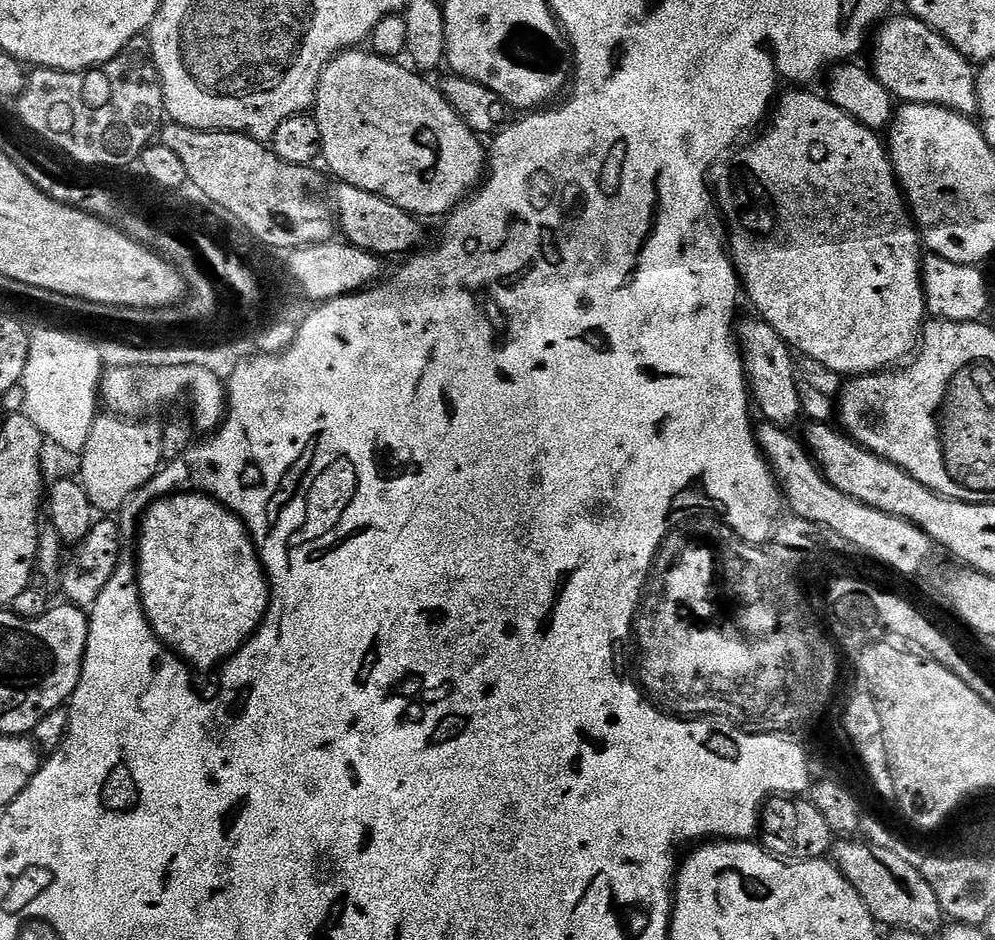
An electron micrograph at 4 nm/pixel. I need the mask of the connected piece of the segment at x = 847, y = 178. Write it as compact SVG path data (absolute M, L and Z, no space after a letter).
M808 90L788 91L792 92L785 91L775 101L774 111L766 127L755 137L757 140L753 144L745 143L731 157L732 172L726 173L724 180L718 181L717 184L715 181L714 184L714 199L726 225L726 240L730 245L732 262L746 293L746 300L748 296L749 302L760 311L757 312L759 319L778 330L789 348L801 357L809 356L814 358L814 362L822 362L822 366L830 366L830 370L837 372L841 378L871 376L874 372L882 372L899 365L903 356L911 357L917 351L926 323L924 282L920 275L920 234L908 211L904 193L896 182L896 171L892 168L885 141L881 137L879 140L876 137L879 135L873 129L862 126L854 118L850 118L850 114L838 110L838 106L831 104L823 95L815 96L812 92L804 92Z

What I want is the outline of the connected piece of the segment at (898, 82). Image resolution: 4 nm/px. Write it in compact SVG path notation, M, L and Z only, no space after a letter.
M893 15L879 25L871 45L872 75L878 78L878 82L882 82L882 86L886 86L886 90L890 90L897 101L905 104L937 104L971 117L978 108L977 69L973 61L954 50L954 46L950 46L950 42L946 42L942 34L938 34L915 16L903 15Z

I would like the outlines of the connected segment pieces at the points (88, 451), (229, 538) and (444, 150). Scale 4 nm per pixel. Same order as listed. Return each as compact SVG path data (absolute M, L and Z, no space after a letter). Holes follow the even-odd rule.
M100 414L97 415L96 421L94 422L94 426L90 430L90 438L86 442L86 446L84 447L82 455L79 457L80 460L80 473L78 473L78 479L81 484L83 484L84 489L86 490L86 494L90 498L90 502L92 503L93 509L97 513L100 514L116 514L112 512L116 512L120 507L123 506L124 503L127 502L128 499L131 498L132 495L135 494L139 488L144 488L148 483L151 482L152 479L156 476L156 471L159 470L160 464L162 465L162 427L159 423L157 424L144 424L148 422L141 422L136 418L121 418L115 414Z
M189 487L185 492L176 492L173 496L164 496L161 500L154 501L145 510L144 517L140 520L140 533L137 534L136 541L133 544L125 543L123 545L120 553L120 565L124 568L132 568L132 588L136 588L136 602L140 606L141 613L150 618L165 616L164 624L168 629L162 632L164 645L178 648L182 654L186 654L198 666L204 666L208 674L214 670L220 656L226 656L232 648L238 646L238 642L245 642L252 637L254 631L252 608L267 609L268 604L276 599L276 580L272 580L272 568L268 568L268 560L264 557L264 544L260 544L260 540L256 540L256 532L252 532L252 524L248 524L248 520L244 520L244 512L236 512L236 508L232 508L232 496L216 496L216 492L208 492L208 488ZM175 616L180 616L181 624L176 624Z
M349 50L347 52L337 52L332 60L322 70L320 81L316 87L316 103L314 105L314 115L318 122L318 130L322 130L322 160L328 163L328 168L337 177L335 178L341 184L349 184L358 190L366 190L370 194L378 194L382 198L386 198L390 202L394 202L394 206L398 206L402 210L406 210L412 216L417 218L425 218L424 216L440 216L447 217L452 209L457 208L460 201L465 199L481 183L482 177L486 172L486 148L481 137L471 132L466 126L466 122L462 122L462 118L458 118L458 114L454 114L454 110L450 106L450 102L446 102L446 98L442 95L439 87L435 83L431 84L430 79L425 78L419 71L413 70L406 66L403 68L400 62L396 60L387 60L384 56L379 56L377 52L371 50Z

